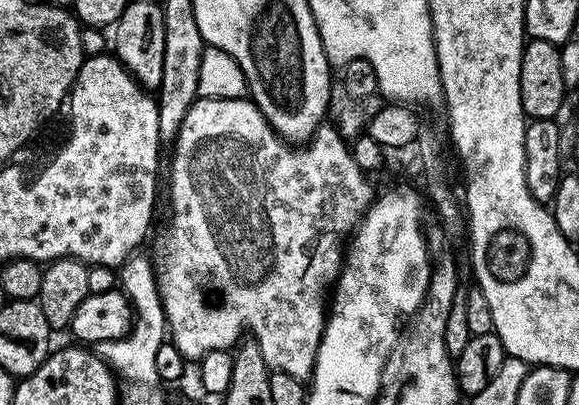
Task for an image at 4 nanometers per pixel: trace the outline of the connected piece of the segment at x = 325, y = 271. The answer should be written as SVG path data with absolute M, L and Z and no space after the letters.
M242 96L198 97L188 110L188 116L184 116L184 124L180 124L180 132L174 137L172 149L174 155L170 158L170 223L167 224L166 235L162 238L162 251L156 257L158 295L162 298L162 307L166 313L169 341L173 342L183 358L201 360L208 352L237 347L243 341L242 333L251 330L254 333L251 334L253 341L257 342L260 352L264 352L264 360L270 365L271 371L283 370L288 372L288 376L309 379L314 372L320 340L326 327L328 295L342 272L348 239L376 197L376 190L370 187L370 182L366 179L369 178L367 171L358 167L353 149L348 145L347 139L342 138L340 132L336 132L334 126L323 124L305 144L291 144L270 127L268 120L253 101Z

